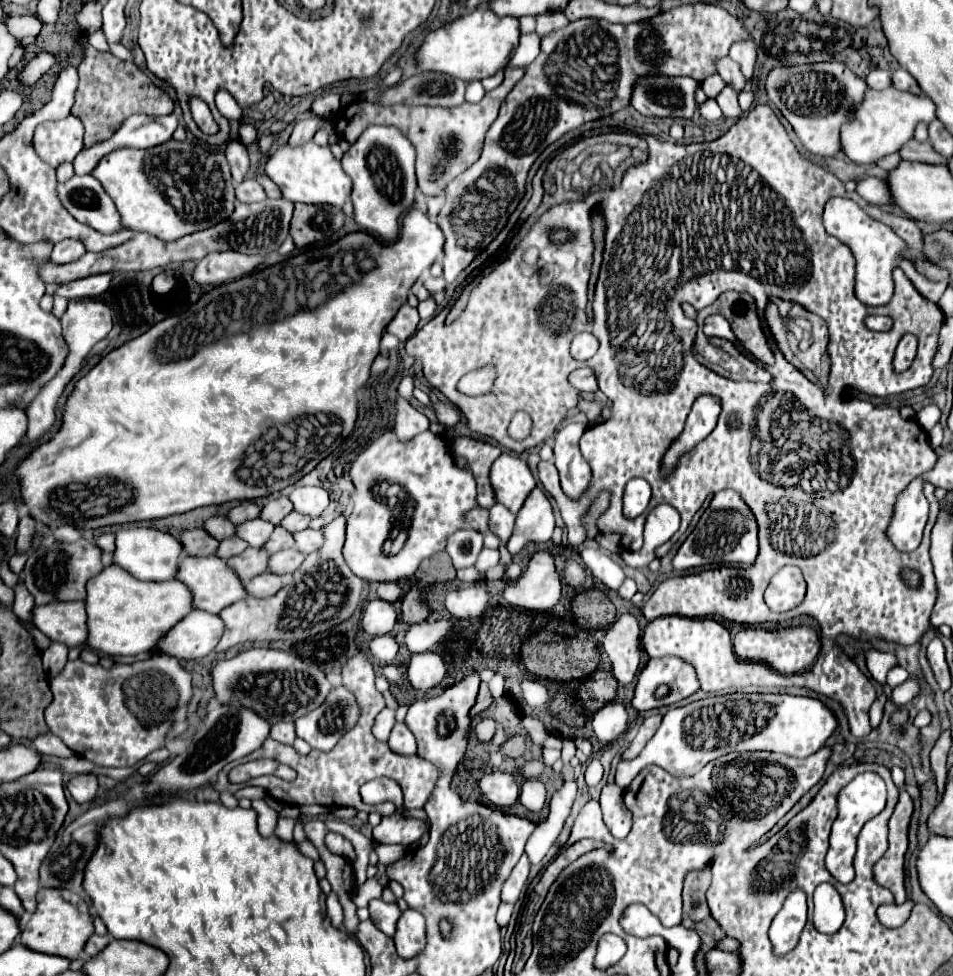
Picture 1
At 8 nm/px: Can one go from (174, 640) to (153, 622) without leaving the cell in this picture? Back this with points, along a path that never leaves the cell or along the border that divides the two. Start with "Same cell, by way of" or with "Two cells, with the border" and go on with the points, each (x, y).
Two cells, with the border (111, 656), (137, 656), (150, 651), (159, 642), (159, 639), (162, 639), (167, 634), (167, 631), (170, 631), (193, 610)

